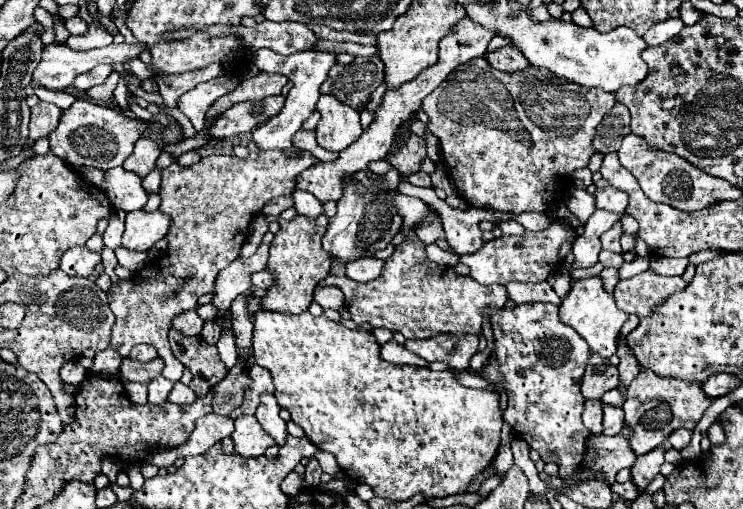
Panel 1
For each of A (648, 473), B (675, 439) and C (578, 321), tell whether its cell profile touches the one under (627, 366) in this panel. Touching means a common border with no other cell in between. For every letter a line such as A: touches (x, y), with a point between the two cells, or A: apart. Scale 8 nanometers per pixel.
A: apart
B: apart
C: touches (616, 343)

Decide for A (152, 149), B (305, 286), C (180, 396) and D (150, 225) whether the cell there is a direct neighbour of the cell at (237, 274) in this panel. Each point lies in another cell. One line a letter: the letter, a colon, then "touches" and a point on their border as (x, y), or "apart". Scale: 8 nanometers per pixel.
A: apart
B: touches (268, 253)
C: apart
D: apart

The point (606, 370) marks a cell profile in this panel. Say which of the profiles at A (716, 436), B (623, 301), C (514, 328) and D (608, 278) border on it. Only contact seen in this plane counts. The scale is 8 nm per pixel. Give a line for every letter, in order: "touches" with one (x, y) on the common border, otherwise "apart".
A: apart
B: apart
C: touches (581, 378)
D: apart

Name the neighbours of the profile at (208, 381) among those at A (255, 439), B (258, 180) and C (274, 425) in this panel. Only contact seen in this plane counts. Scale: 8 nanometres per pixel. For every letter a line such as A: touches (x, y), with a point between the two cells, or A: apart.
A: apart
B: touches (172, 349)
C: apart

